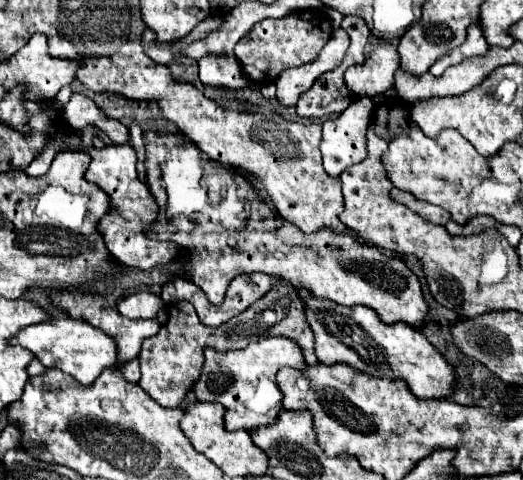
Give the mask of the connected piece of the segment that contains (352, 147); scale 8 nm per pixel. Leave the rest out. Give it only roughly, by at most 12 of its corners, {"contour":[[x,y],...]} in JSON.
{"contour":[[356,98],[322,124],[320,152],[330,176],[366,158],[374,102]]}

